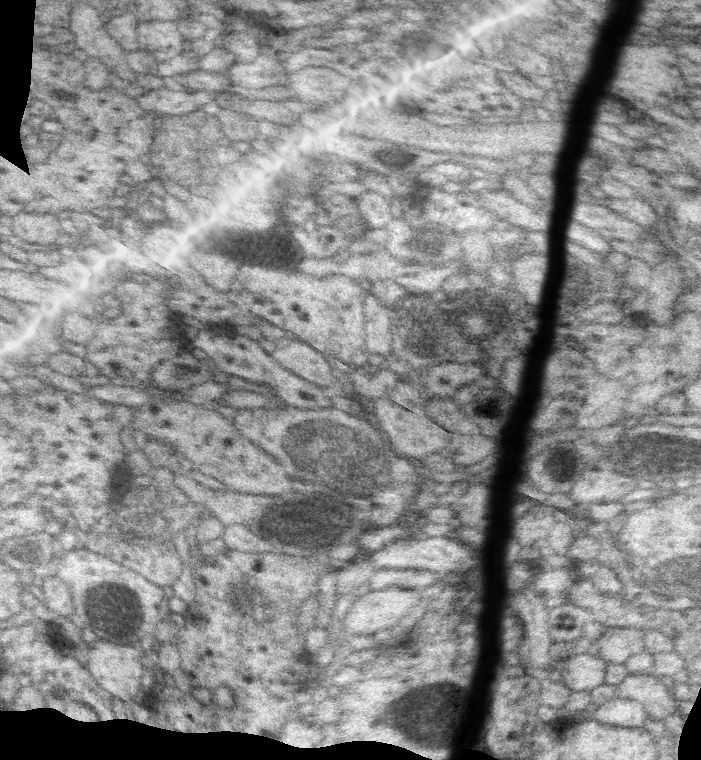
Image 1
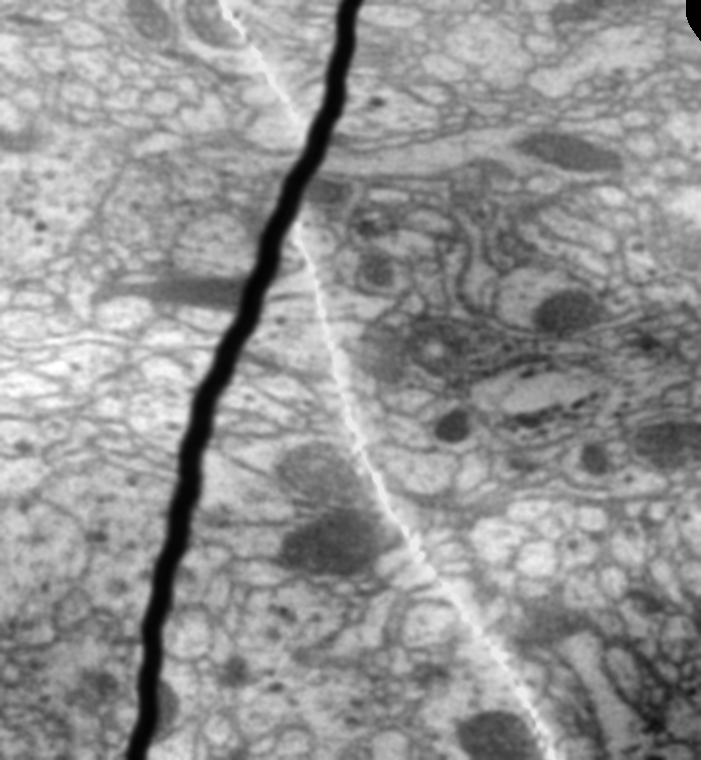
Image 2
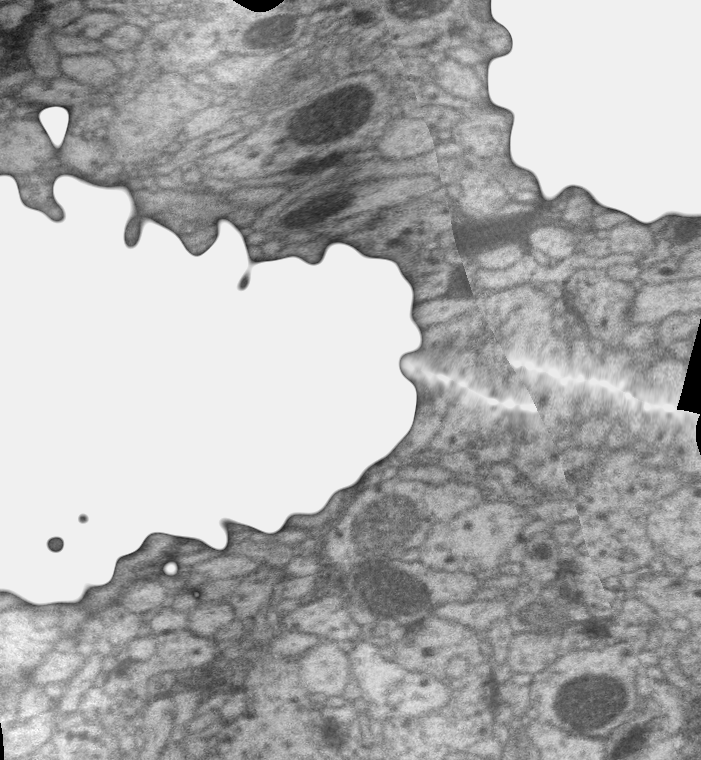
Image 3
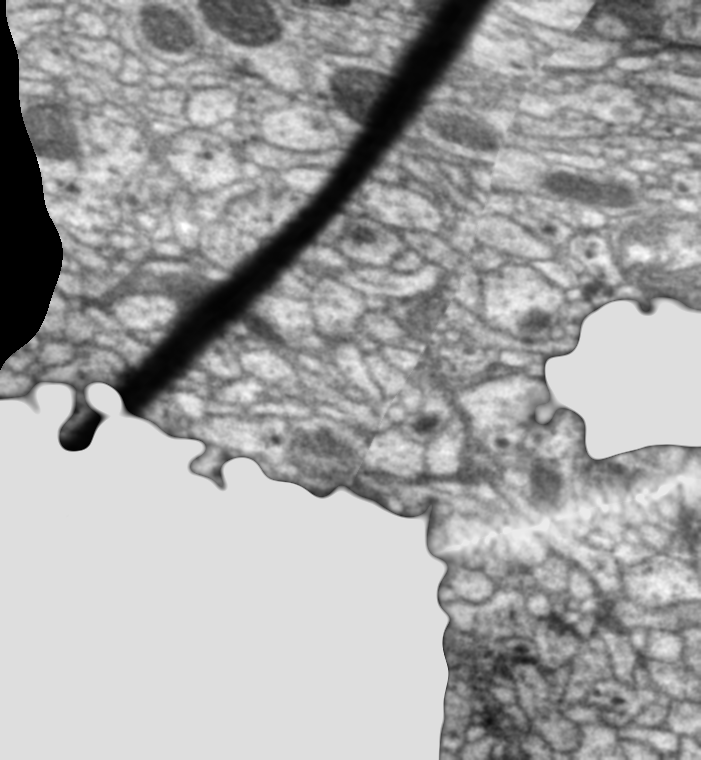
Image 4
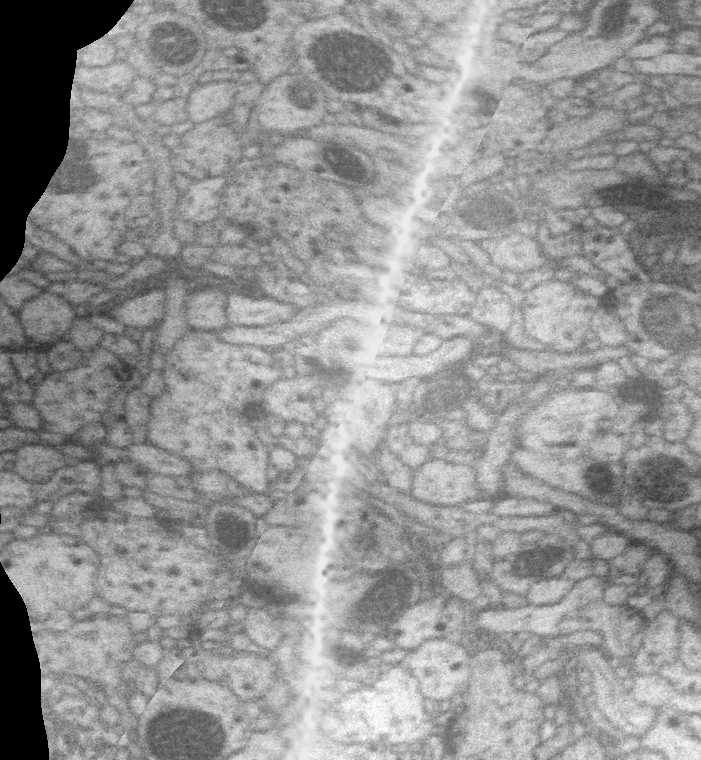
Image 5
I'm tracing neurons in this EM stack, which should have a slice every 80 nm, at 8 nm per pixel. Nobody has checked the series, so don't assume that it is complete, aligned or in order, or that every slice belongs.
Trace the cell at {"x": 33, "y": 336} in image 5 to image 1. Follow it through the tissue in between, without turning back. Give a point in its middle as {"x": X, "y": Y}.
{"x": 40, "y": 229}

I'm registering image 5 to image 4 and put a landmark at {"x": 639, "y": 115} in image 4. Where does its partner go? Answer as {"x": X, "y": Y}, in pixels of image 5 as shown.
{"x": 649, "y": 102}

